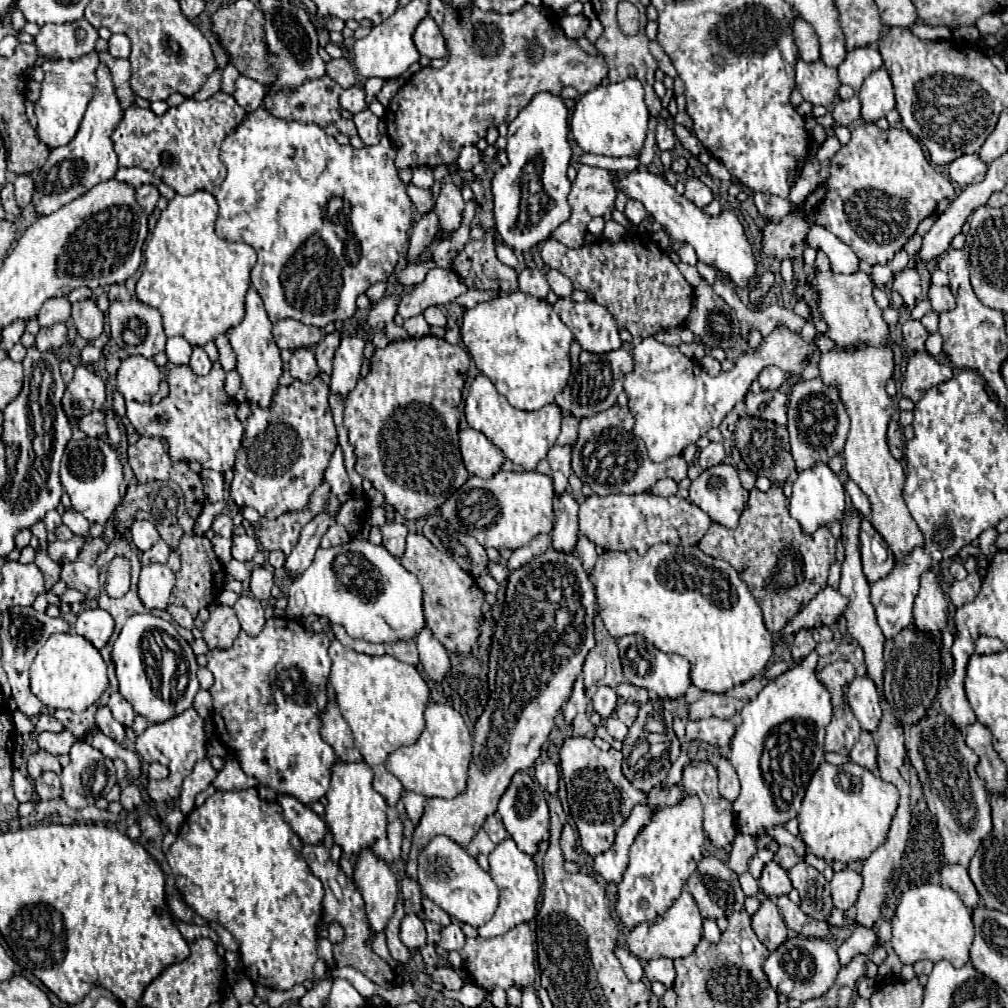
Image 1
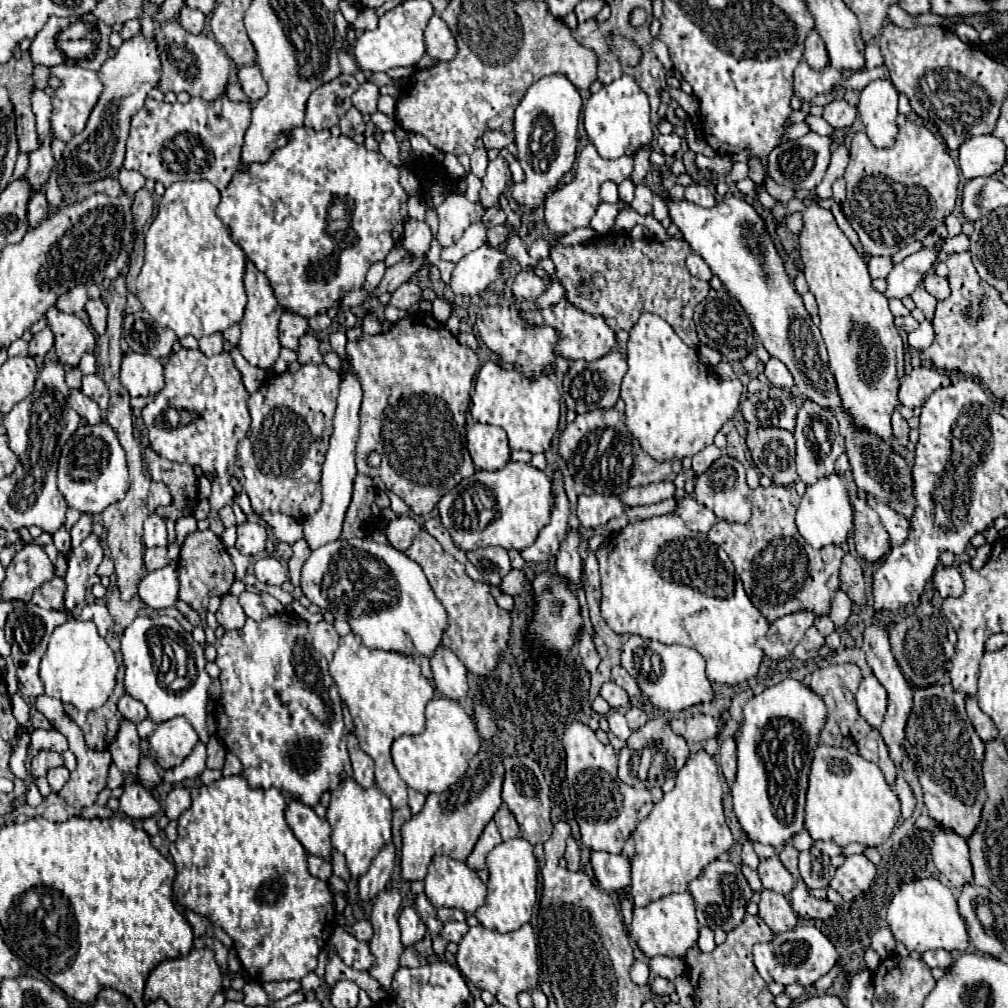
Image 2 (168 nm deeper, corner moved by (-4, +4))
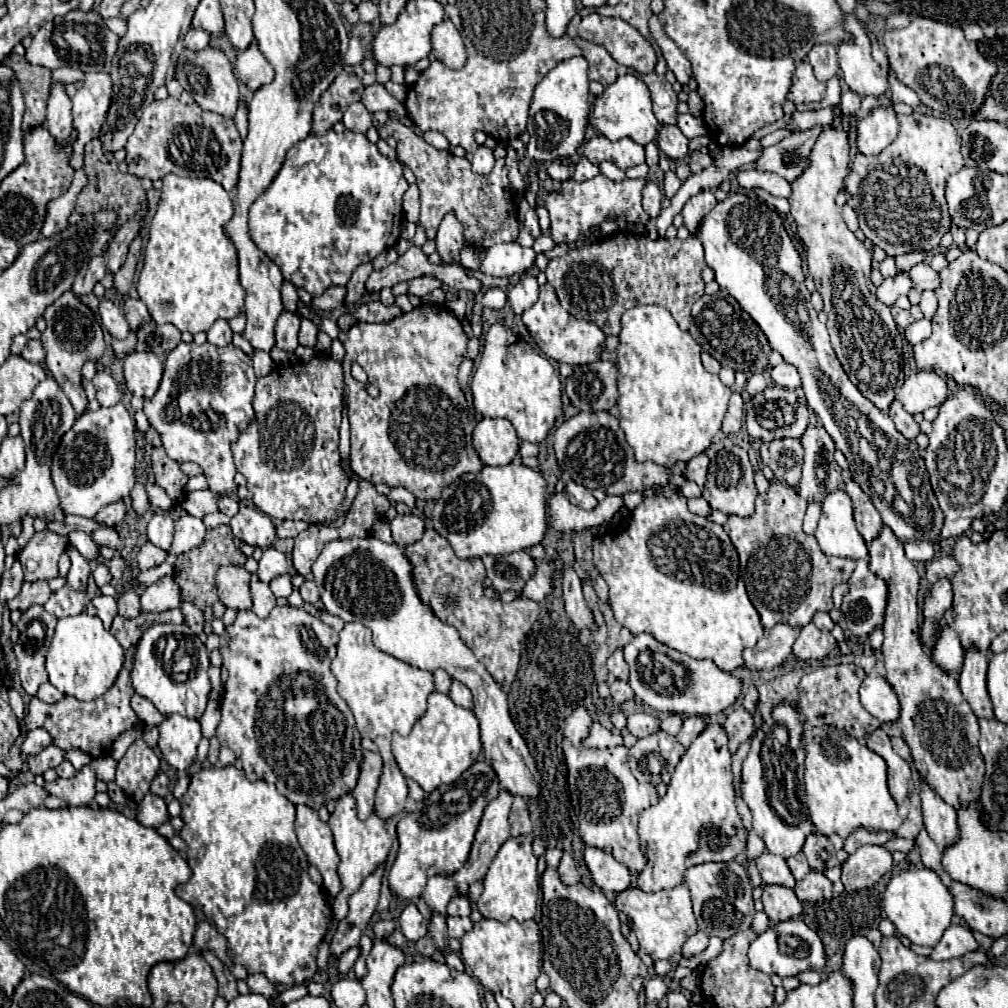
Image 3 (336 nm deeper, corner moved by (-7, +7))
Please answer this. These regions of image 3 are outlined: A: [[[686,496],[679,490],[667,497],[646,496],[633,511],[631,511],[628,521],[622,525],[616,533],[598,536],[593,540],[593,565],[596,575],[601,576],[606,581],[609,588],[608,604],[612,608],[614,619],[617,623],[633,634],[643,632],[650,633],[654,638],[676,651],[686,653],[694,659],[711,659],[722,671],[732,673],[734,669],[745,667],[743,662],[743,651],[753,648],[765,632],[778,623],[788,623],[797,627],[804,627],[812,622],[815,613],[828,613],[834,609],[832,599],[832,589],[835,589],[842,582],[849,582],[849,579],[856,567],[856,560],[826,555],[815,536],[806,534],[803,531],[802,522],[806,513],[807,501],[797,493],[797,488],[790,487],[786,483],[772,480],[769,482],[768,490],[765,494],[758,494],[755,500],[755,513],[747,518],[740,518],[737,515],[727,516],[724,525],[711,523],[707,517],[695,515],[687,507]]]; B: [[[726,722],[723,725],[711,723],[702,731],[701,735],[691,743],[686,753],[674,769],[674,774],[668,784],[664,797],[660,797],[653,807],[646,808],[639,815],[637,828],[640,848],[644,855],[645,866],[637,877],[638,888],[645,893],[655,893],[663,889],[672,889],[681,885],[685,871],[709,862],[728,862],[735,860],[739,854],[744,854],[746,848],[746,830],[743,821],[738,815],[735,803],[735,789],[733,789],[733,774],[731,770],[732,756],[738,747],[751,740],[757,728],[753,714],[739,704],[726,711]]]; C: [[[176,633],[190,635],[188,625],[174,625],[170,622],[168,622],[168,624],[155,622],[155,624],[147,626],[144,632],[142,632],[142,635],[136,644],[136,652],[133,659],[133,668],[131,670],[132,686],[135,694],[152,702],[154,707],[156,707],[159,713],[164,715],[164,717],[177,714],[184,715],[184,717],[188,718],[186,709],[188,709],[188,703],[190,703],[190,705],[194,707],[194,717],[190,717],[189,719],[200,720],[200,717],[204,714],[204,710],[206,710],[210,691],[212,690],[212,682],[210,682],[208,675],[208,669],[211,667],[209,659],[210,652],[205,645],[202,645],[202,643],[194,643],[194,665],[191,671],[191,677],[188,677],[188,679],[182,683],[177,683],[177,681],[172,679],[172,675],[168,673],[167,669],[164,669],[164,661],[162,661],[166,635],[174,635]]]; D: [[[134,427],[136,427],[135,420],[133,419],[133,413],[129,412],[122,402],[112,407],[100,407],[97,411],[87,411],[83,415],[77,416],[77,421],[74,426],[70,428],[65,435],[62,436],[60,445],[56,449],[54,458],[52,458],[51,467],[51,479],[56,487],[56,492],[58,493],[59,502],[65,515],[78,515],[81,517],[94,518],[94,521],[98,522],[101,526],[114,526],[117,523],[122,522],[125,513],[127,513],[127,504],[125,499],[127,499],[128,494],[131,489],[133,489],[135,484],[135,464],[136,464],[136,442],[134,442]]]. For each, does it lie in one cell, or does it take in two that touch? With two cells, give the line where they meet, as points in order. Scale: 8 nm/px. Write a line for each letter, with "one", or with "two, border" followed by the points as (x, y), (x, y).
A: two, border (723, 526), (737, 553), (738, 571), (745, 584), (747, 597), (758, 613), (765, 631)
B: two, border (722, 725), (727, 737), (727, 750), (732, 755)
C: one
D: two, border (124, 500), (121, 499), (104, 505), (92, 517)

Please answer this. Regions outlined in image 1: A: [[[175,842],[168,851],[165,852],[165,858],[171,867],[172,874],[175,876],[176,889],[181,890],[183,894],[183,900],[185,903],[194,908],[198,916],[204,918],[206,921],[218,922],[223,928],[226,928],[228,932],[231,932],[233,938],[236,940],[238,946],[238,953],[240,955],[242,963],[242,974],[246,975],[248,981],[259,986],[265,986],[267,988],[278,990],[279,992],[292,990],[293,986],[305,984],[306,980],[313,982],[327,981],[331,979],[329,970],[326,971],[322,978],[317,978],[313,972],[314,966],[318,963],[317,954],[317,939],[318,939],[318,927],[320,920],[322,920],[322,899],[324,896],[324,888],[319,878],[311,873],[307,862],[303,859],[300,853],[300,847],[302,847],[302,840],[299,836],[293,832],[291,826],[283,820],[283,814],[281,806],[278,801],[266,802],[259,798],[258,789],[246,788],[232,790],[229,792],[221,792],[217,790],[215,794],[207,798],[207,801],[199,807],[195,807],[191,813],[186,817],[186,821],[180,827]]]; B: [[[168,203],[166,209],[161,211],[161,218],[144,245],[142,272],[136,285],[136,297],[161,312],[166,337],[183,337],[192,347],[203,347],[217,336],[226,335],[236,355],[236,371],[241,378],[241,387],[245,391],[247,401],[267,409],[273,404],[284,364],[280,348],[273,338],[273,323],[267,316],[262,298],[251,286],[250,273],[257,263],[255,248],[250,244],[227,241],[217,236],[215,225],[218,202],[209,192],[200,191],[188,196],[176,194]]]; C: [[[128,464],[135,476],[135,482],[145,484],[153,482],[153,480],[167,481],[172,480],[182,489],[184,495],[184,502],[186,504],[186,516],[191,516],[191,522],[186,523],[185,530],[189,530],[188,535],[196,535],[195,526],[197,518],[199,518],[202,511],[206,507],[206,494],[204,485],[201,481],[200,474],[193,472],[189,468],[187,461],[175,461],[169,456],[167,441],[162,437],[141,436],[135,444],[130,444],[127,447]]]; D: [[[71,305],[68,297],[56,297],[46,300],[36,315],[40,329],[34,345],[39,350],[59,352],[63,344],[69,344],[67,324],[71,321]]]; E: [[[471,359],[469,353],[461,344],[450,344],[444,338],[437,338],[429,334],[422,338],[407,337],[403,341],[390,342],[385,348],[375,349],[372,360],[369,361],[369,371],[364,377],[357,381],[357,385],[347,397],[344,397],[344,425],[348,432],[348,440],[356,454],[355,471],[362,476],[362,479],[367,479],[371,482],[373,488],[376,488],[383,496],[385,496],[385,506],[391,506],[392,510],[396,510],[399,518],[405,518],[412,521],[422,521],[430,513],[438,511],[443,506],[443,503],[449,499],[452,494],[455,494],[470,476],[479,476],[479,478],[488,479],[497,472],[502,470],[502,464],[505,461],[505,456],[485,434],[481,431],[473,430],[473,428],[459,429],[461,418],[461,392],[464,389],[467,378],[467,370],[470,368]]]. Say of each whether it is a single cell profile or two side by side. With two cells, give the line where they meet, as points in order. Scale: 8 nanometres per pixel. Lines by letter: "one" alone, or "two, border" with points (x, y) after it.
A: one
B: two, border (250, 285), (244, 298), (244, 316), (226, 334)
C: one
D: two, border (67, 323), (65, 321), (58, 321), (52, 325), (40, 328)
E: two, border (460, 430), (457, 433), (458, 450), (464, 468), (470, 475)

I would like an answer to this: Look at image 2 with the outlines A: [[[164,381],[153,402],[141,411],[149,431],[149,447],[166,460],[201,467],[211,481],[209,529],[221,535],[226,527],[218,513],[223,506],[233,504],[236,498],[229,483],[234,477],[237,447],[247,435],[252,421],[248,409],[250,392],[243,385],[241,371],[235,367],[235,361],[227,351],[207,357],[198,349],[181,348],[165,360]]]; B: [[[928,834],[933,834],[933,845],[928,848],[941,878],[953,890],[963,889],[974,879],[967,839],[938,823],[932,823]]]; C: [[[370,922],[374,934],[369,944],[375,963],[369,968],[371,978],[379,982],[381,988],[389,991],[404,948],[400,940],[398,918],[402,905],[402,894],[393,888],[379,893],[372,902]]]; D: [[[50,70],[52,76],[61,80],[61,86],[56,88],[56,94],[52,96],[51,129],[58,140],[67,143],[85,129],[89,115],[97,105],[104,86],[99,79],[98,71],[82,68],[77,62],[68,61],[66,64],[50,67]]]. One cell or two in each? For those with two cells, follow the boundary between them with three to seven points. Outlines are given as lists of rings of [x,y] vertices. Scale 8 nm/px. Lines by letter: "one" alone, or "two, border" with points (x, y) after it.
A: one
B: one
C: one
D: one

